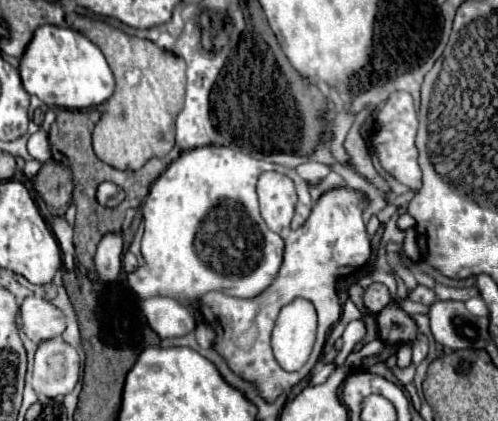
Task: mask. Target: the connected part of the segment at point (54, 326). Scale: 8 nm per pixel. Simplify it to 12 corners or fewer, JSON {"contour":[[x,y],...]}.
{"contour":[[43,298],[21,304],[23,332],[35,344],[65,332],[63,312]]}

